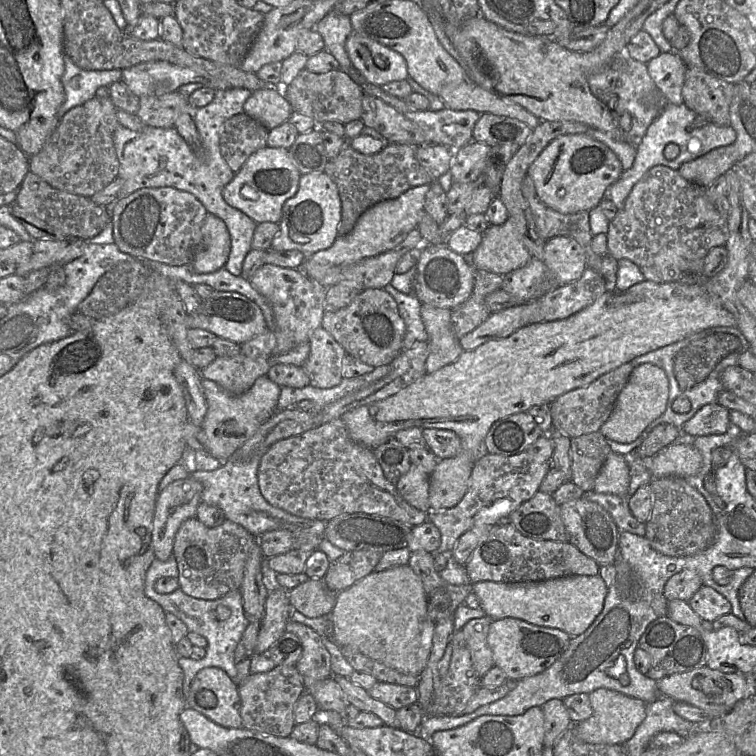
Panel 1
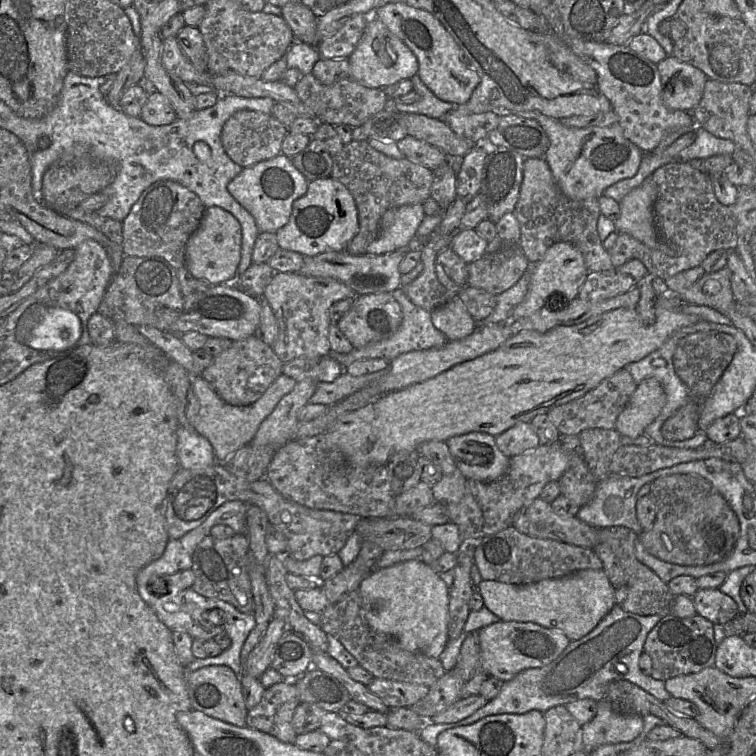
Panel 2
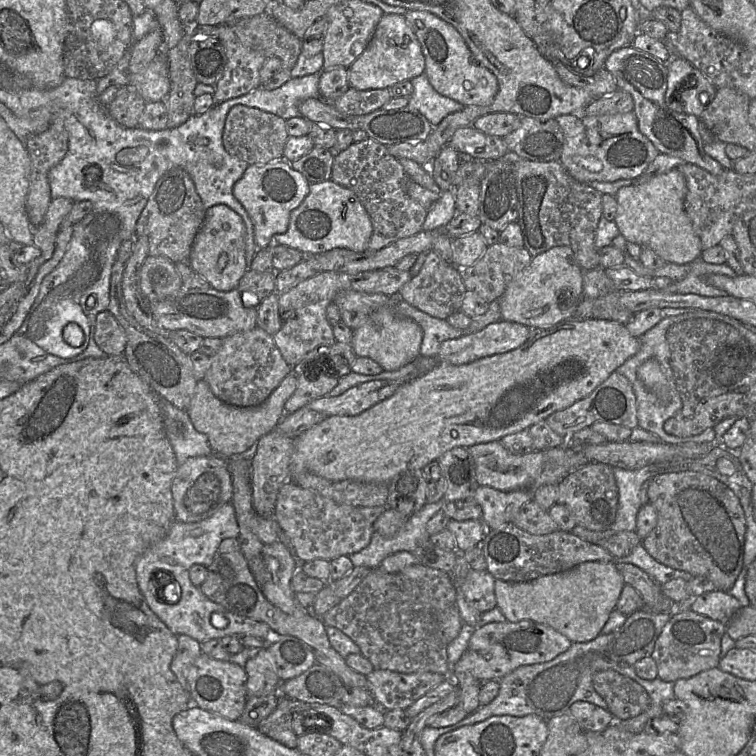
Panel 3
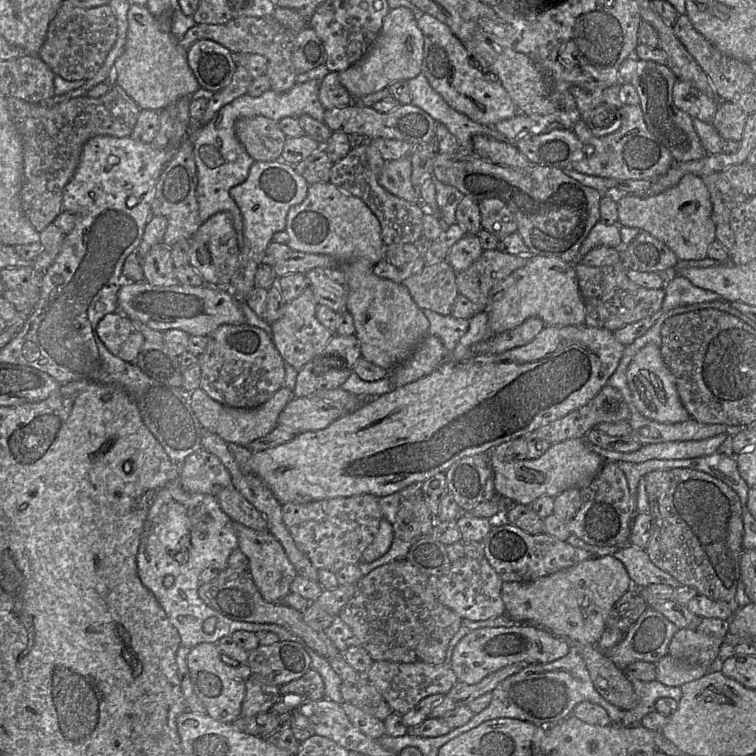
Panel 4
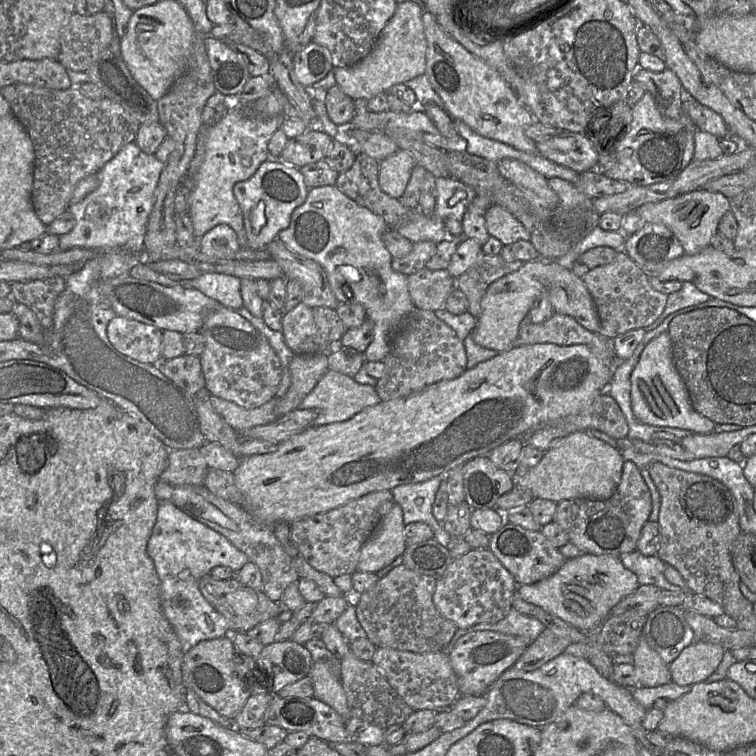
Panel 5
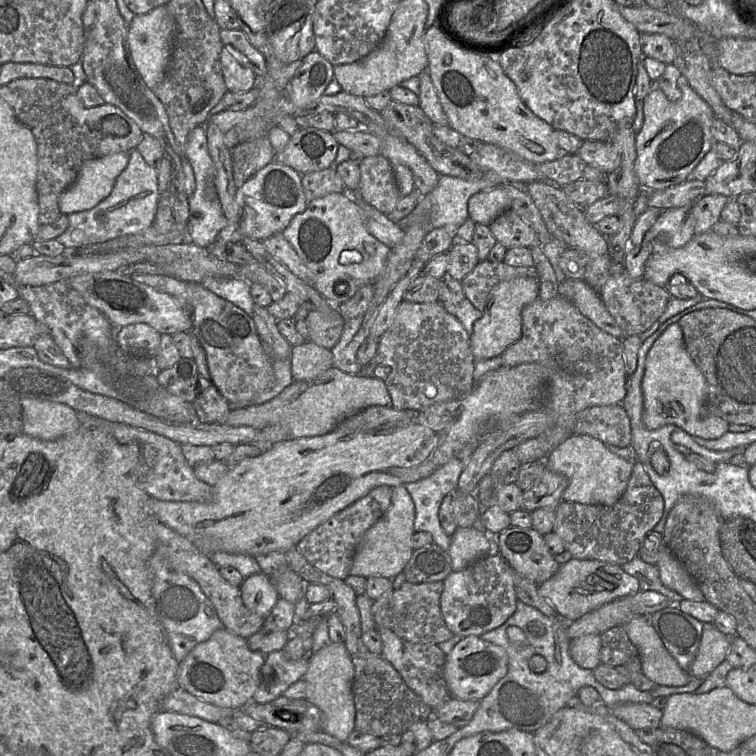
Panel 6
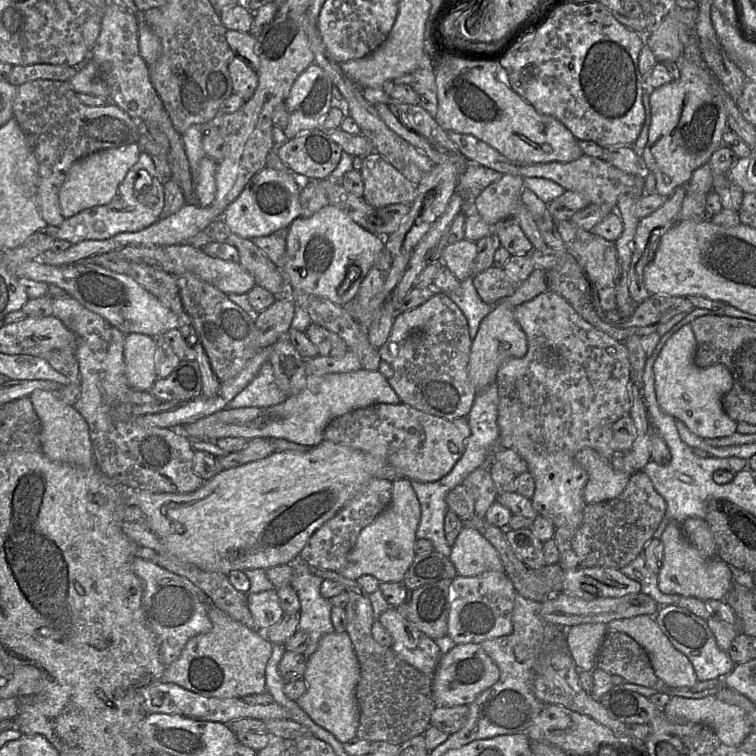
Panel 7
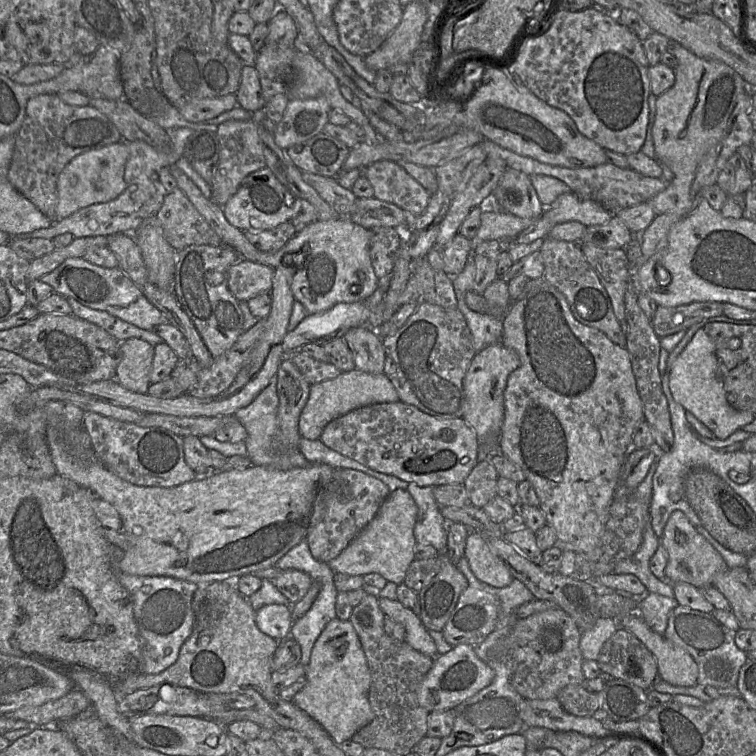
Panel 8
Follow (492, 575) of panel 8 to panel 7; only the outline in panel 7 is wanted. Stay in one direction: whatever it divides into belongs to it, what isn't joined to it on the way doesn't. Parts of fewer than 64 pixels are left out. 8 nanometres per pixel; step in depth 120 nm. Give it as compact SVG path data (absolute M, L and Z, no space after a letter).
M463 526L451 546L450 561L459 576L477 576L486 571L504 571L495 547L476 529Z

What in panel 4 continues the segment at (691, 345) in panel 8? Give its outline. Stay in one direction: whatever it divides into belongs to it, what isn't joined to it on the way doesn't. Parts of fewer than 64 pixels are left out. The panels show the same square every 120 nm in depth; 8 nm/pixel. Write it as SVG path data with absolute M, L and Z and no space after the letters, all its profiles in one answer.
M648 344L634 356L627 371L627 382L636 408L646 418L661 423L678 423L690 419L677 393L674 376L667 367L661 349L657 345Z

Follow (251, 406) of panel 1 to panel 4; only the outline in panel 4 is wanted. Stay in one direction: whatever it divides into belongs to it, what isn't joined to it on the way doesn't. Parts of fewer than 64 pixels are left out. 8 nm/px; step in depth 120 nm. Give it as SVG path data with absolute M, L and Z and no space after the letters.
M283 386L260 406L254 408L237 408L214 400L199 387L190 393L190 404L195 416L204 429L218 435L227 442L248 447L255 440L270 433L278 425L279 415L293 398L293 390Z

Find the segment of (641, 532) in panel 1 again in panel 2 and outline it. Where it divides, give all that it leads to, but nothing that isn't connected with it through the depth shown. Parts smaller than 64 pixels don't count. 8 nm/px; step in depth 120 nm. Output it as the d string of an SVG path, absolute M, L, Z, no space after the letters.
M663 468L640 477L621 476L616 473L609 473L602 481L597 483L593 498L580 507L576 517L594 528L605 528L612 526L623 526L639 534L643 531L637 516L636 503L640 488L651 483L660 477L672 475L672 470Z

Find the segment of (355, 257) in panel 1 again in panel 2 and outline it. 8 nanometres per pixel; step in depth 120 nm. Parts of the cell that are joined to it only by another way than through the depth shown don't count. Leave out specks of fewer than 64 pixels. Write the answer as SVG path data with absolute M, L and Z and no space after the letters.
M423 204L403 205L388 209L380 219L379 233L366 250L369 255L382 255L410 249L424 218Z

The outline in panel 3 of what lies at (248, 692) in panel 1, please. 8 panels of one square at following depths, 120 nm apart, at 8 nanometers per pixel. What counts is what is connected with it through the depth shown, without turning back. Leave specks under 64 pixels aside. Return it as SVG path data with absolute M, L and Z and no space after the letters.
M279 695L275 710L258 725L258 730L273 740L289 747L297 748L298 736L292 729L294 714L289 708L289 701L294 700Z

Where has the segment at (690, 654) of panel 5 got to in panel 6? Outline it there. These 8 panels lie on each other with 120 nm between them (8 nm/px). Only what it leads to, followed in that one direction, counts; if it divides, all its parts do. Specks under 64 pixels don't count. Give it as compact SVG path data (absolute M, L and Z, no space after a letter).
M704 623L701 642L688 673L691 677L705 678L725 659L731 638L723 634L713 623Z

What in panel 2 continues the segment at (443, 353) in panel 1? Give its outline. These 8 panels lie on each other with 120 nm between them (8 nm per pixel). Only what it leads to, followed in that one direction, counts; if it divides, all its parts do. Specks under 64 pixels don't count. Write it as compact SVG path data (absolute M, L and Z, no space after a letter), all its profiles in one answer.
M459 296L431 311L431 321L448 341L465 338L477 327Z

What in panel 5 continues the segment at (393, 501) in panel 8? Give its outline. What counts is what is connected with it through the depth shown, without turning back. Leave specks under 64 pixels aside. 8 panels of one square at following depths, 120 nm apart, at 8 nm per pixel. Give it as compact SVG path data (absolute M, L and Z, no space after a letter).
M394 503L362 545L357 570L376 573L403 555L407 548L404 526L402 508Z

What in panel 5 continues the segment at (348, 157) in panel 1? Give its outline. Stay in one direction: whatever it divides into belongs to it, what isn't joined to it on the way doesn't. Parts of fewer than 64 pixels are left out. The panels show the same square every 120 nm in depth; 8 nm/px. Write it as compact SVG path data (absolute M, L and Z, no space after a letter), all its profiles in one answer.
M363 152L355 157L350 169L339 173L336 187L359 205L382 216L387 228L406 223L414 212L381 189L379 162Z

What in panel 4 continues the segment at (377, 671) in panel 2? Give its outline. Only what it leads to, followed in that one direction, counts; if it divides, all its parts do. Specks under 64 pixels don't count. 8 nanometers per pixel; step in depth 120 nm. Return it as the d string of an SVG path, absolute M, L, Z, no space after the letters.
M406 558L384 564L362 576L354 596L337 617L351 629L374 661L443 664L449 642L462 625L463 618L438 599L438 577L420 571Z

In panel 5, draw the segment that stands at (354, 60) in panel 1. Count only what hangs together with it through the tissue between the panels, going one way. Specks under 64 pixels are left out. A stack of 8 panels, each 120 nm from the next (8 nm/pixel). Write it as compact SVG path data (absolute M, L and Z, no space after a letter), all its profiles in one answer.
M412 1L397 4L394 15L382 29L373 49L361 61L346 67L334 68L334 76L337 85L355 102L365 103L367 100L387 92L397 84L412 80L426 71L427 40L422 23L423 11L421 7Z

